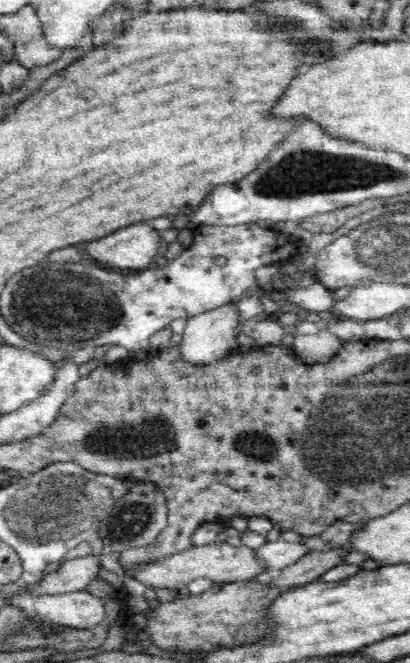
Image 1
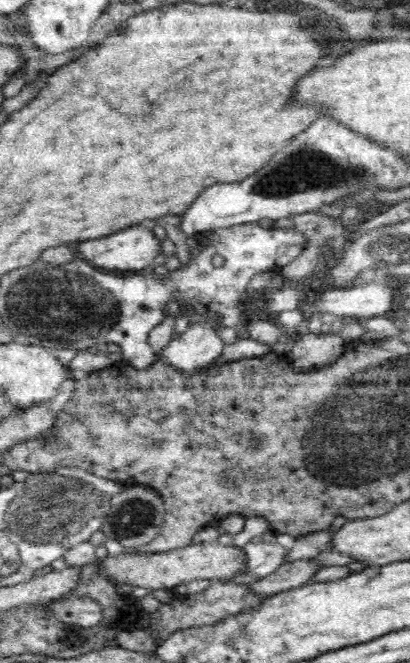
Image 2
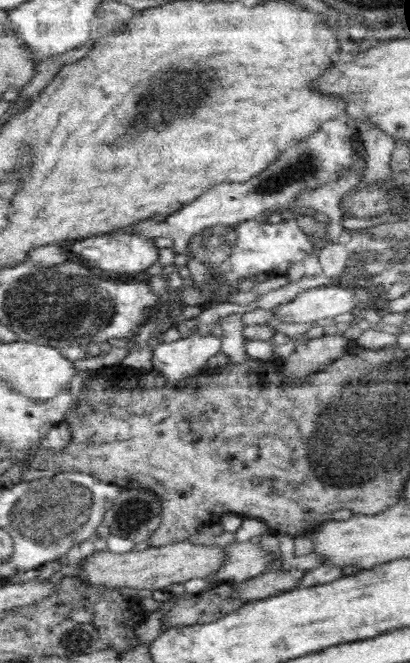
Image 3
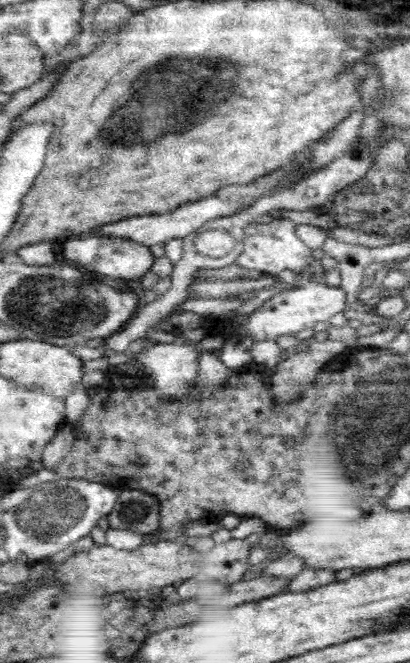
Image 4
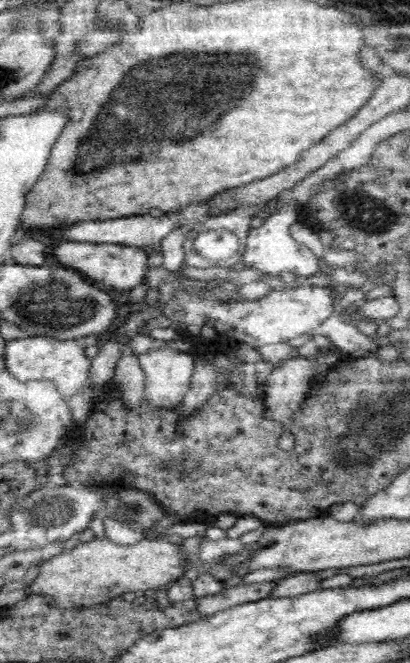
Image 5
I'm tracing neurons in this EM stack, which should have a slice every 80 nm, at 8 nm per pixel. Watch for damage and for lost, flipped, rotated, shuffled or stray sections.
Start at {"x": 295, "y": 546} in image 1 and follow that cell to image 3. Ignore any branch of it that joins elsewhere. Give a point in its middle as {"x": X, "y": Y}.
{"x": 245, "y": 560}

